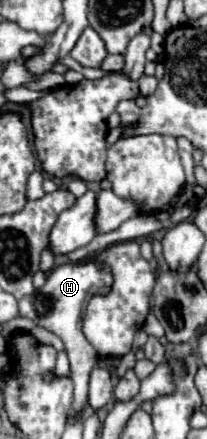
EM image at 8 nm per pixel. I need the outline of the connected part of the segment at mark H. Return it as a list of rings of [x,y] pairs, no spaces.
[[[84,261],[76,265],[60,265],[54,271],[46,275],[46,283],[42,289],[34,291],[32,295],[26,295],[18,301],[20,317],[32,319],[38,327],[44,327],[58,335],[66,347],[68,361],[72,367],[72,381],[74,381],[74,403],[72,413],[80,409],[80,401],[88,399],[88,377],[94,365],[98,363],[98,353],[92,347],[92,343],[82,333],[82,319],[84,319],[84,305],[94,295],[108,295],[112,289],[112,271],[106,263],[98,261]]]

